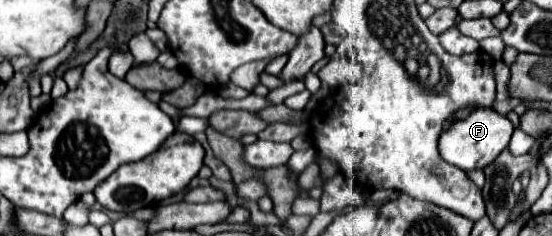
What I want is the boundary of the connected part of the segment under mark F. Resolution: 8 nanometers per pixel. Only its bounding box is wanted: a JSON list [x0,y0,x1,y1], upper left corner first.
[438,109,514,171]

